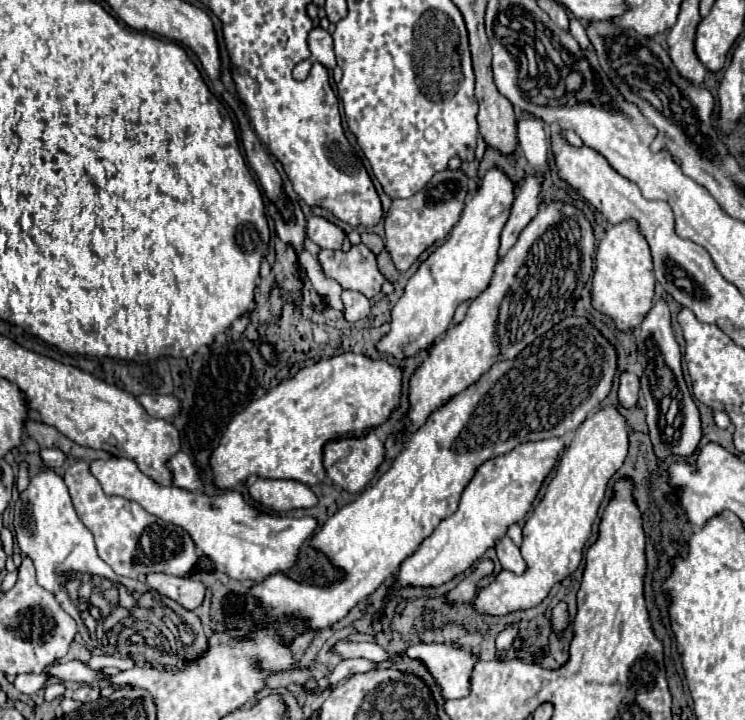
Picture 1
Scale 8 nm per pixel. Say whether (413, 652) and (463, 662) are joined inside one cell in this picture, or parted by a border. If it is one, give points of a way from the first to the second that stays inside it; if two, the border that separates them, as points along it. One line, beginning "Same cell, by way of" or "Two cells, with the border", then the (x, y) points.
Same cell, by way of (424, 652)

